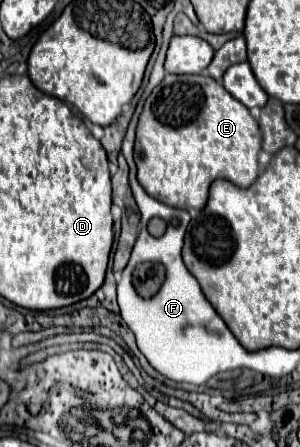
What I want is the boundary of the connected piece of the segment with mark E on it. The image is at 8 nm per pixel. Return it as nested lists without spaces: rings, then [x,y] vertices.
[[[167,75],[159,87],[147,97],[137,125],[135,163],[141,187],[161,203],[179,209],[203,209],[207,203],[209,185],[215,179],[229,179],[237,187],[249,187],[259,175],[261,151],[259,123],[249,109],[241,105],[221,83],[205,75]]]

